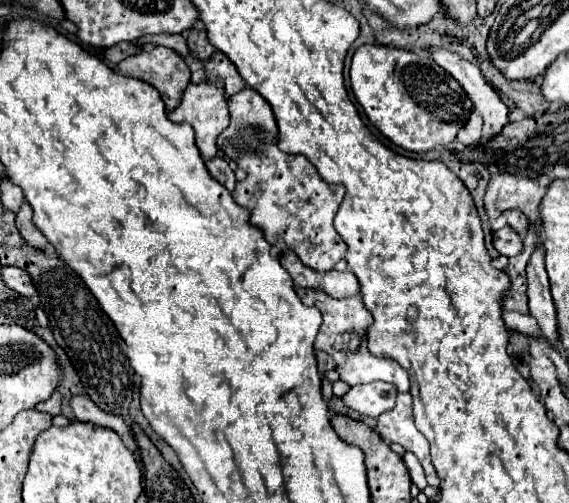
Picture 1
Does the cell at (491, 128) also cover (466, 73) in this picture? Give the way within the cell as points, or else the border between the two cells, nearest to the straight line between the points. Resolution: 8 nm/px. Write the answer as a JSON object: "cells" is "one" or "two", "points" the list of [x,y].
{"cells":"one","points":[[495,127]]}

